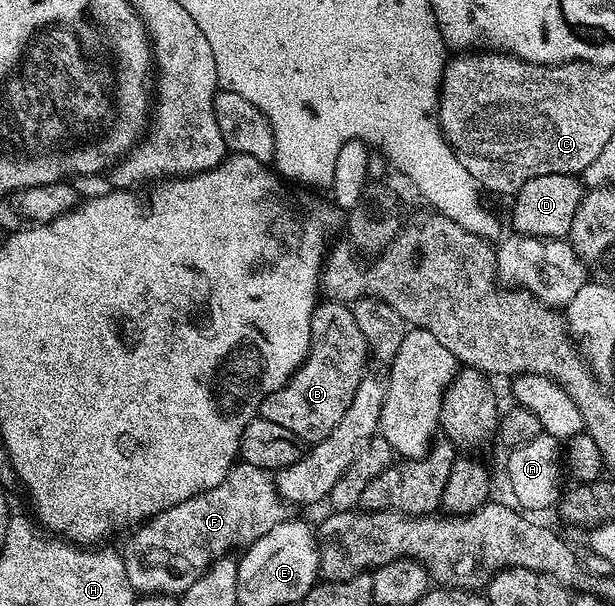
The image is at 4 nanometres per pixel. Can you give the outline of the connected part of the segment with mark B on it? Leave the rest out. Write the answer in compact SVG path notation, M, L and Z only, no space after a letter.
M319 300L312 315L310 353L281 389L262 398L261 416L282 424L297 435L318 435L336 427L367 372L366 361L366 337L360 327L356 327L353 308L341 301Z

